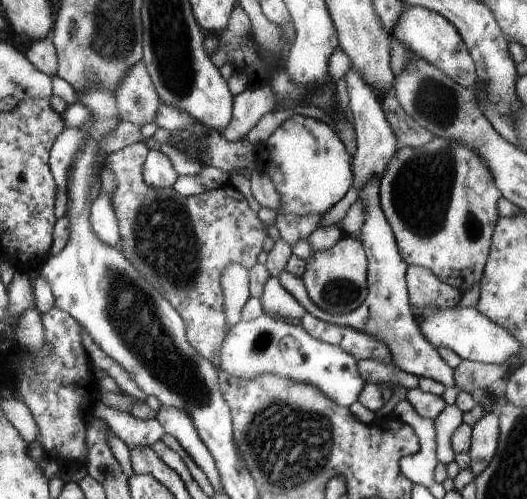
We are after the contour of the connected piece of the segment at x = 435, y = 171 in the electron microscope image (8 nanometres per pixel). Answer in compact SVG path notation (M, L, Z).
M438 137L420 149L398 149L384 165L380 181L380 205L388 227L394 233L402 263L406 267L428 269L440 283L456 289L460 295L472 287L478 287L482 279L498 217L498 197L502 195L492 183L488 169L484 169L484 165L480 165L480 161L476 161L476 157L472 157L472 153L468 153L468 149L464 149L460 143Z

